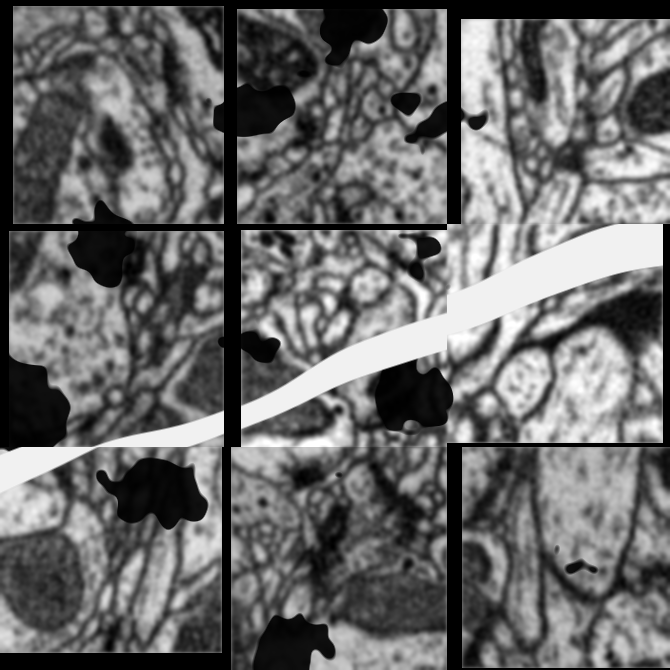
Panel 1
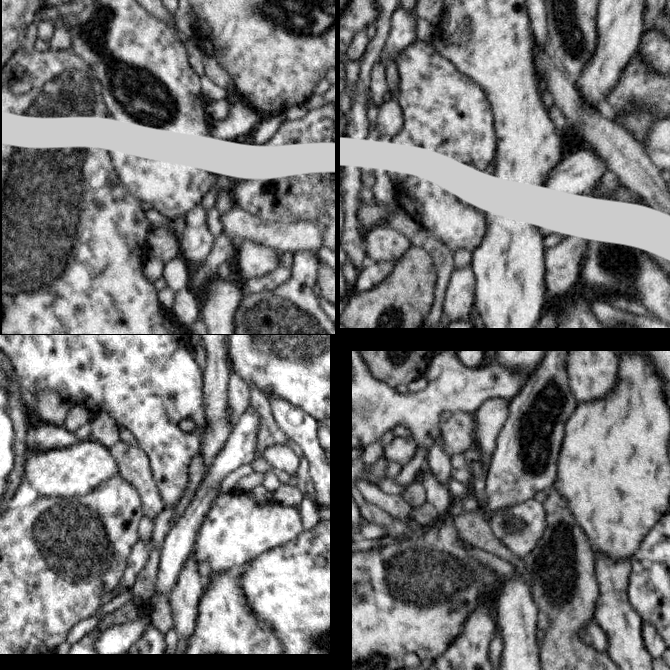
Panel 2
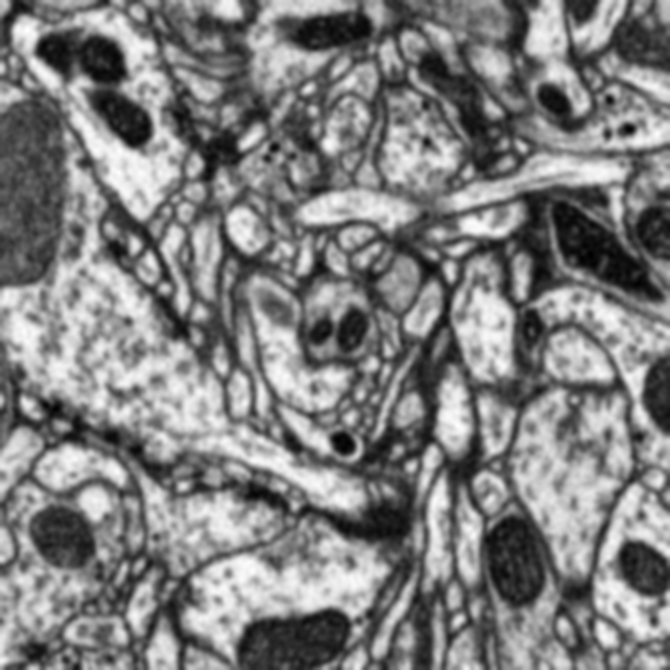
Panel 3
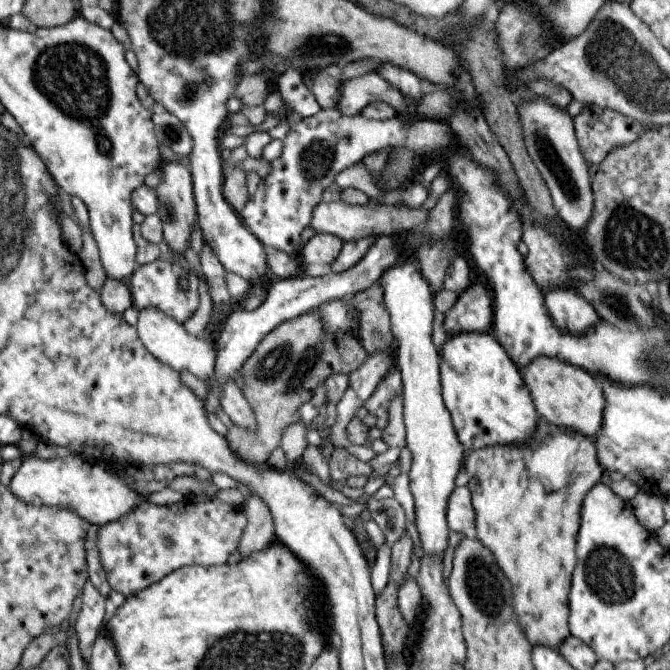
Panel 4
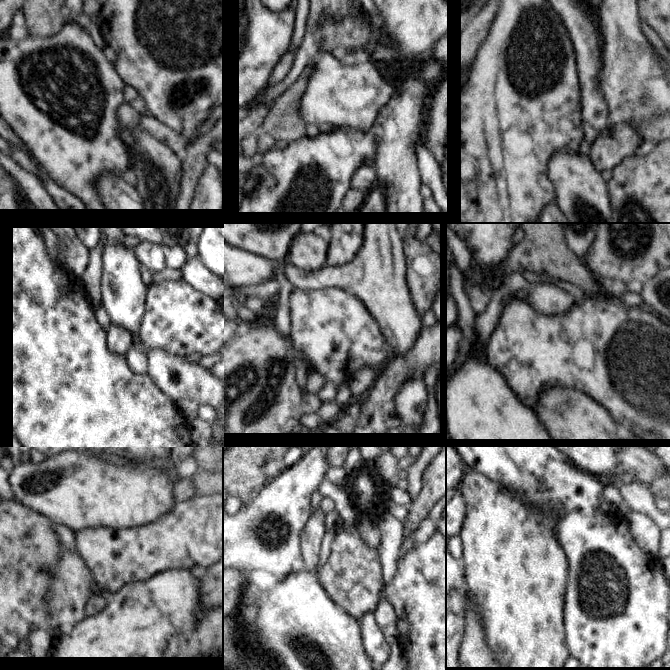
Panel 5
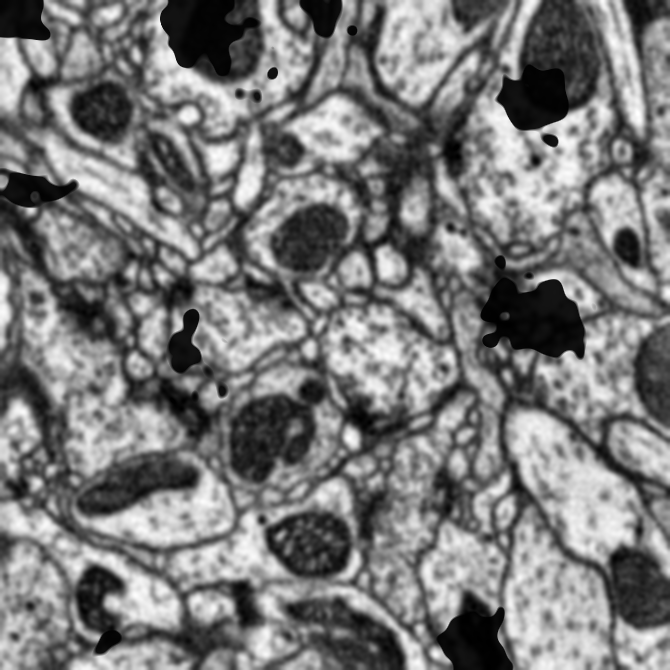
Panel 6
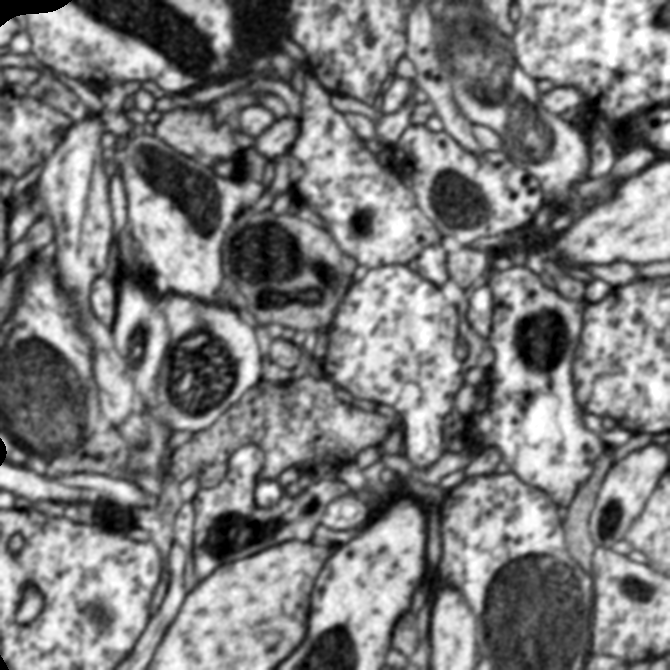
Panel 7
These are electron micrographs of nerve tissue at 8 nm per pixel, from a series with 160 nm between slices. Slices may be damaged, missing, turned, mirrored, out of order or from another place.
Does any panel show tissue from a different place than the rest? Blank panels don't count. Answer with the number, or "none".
none

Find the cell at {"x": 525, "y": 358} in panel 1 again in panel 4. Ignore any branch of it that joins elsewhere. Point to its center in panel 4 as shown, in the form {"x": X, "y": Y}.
{"x": 564, "y": 396}

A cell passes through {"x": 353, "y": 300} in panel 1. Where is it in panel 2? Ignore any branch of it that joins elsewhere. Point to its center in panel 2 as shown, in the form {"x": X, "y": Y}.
{"x": 382, "y": 244}

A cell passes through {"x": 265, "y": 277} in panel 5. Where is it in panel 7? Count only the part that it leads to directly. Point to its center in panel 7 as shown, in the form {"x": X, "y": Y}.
{"x": 431, "y": 261}

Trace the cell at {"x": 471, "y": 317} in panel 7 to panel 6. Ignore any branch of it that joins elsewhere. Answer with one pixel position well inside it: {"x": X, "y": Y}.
{"x": 391, "y": 268}

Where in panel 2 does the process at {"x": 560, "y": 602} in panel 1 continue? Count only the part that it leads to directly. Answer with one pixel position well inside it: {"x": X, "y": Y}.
{"x": 612, "y": 613}

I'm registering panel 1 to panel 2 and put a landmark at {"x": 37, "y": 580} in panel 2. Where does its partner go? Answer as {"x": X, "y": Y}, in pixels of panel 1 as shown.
{"x": 1, "y": 621}

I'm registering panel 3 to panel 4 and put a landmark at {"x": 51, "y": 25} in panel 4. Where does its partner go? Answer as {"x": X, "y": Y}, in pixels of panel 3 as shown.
{"x": 79, "y": 6}

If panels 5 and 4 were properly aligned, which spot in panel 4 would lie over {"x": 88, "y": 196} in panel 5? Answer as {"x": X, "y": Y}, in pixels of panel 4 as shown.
{"x": 95, "y": 190}

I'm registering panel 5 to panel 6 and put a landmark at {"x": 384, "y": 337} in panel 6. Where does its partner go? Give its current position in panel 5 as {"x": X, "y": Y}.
{"x": 336, "y": 314}

